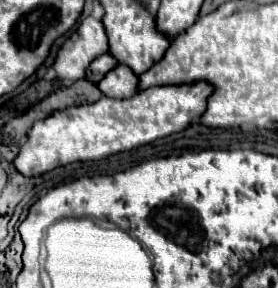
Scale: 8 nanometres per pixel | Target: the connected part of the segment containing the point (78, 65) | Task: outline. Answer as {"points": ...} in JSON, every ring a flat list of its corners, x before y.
{"points":[[86,17,72,35,56,51,52,69,62,81,78,81,84,77,88,61,106,53,106,33,100,19]]}

